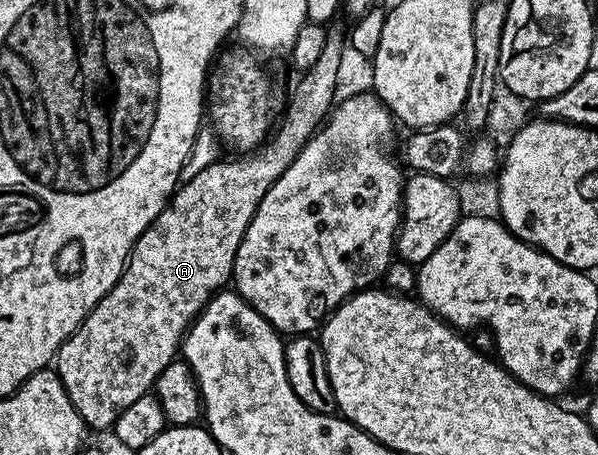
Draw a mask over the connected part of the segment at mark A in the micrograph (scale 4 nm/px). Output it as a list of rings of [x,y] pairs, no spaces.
[[[334,26],[327,31],[327,43],[317,64],[306,70],[300,77],[303,79],[296,84],[287,102],[287,111],[279,122],[279,131],[271,139],[268,137],[257,152],[248,156],[235,156],[239,158],[232,162],[213,162],[193,179],[182,183],[157,220],[153,220],[153,224],[149,224],[149,228],[145,228],[145,232],[136,240],[131,257],[127,260],[127,268],[117,284],[113,284],[109,293],[89,312],[87,319],[64,340],[53,366],[73,408],[77,408],[90,429],[91,426],[95,430],[114,427],[117,416],[121,416],[121,412],[125,412],[133,400],[154,387],[157,376],[161,376],[170,362],[176,361],[188,325],[194,322],[212,294],[219,293],[232,281],[237,248],[265,192],[279,179],[281,172],[293,164],[301,148],[324,125],[327,115],[336,105],[334,84],[345,47],[345,30],[343,32],[341,27]]]

